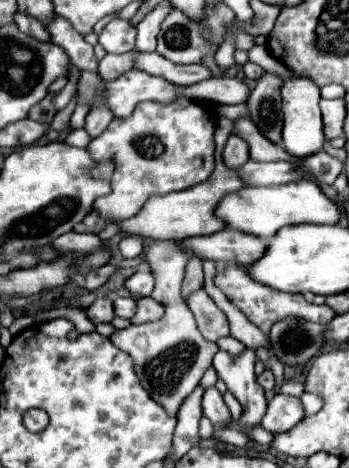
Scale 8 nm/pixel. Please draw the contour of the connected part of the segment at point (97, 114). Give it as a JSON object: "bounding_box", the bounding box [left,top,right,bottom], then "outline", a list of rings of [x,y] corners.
{"bounding_box":[84,102,112,138],"outline":[[[100,102],[100,106],[94,106],[88,116],[86,116],[86,124],[84,124],[84,130],[90,134],[90,138],[96,138],[98,134],[102,134],[108,124],[112,122],[112,112]]]}

